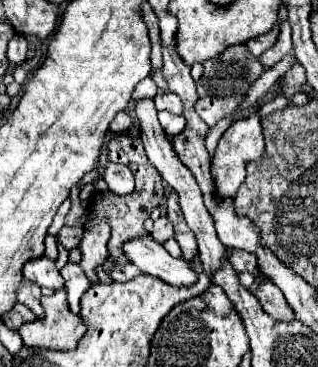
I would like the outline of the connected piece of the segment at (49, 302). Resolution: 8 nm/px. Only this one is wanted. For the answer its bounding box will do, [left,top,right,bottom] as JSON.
[20,288,86,350]

